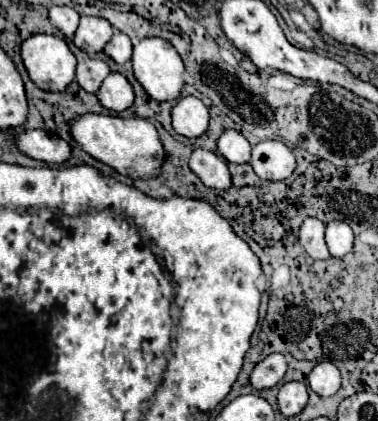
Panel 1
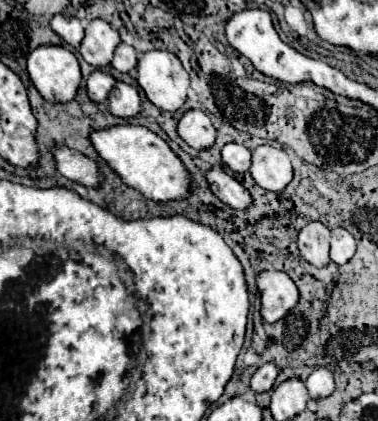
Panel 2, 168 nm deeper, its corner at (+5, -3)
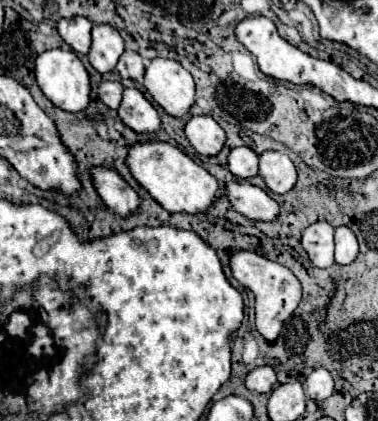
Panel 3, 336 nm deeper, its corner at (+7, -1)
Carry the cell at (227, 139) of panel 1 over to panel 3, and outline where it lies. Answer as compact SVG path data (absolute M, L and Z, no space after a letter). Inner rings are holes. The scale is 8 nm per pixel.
M247 146L233 148L227 158L227 170L237 178L257 176L257 172L259 172L257 164L259 164L259 156Z

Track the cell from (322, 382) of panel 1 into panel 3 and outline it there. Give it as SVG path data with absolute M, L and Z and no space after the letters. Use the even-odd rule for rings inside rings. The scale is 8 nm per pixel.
M315 368L305 380L307 396L315 402L321 402L333 394L333 378L325 368Z

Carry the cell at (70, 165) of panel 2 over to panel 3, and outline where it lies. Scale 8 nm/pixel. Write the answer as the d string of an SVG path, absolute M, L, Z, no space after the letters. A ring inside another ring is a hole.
M93 166L89 174L97 194L115 214L125 216L125 212L133 212L133 208L137 208L137 204L141 202L137 192L113 168Z

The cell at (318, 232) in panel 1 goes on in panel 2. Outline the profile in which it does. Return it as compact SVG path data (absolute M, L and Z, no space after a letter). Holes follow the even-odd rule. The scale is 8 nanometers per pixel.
M309 222L299 232L299 240L297 240L301 256L317 268L323 268L331 262L329 242L331 242L331 230L321 222Z

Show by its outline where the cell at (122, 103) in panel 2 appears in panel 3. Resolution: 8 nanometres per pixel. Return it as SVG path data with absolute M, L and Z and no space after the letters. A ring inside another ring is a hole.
M137 88L123 90L123 100L121 100L117 112L119 112L119 118L139 134L157 132L161 128L157 110Z

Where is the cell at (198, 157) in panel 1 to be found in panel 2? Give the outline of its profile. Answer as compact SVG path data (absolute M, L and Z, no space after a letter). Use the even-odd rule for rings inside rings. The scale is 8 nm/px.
M221 168L209 170L207 180L211 184L213 194L227 206L231 206L235 210L245 210L247 206L251 206L249 190L239 180L235 180L231 174L227 174L225 170L221 170Z

